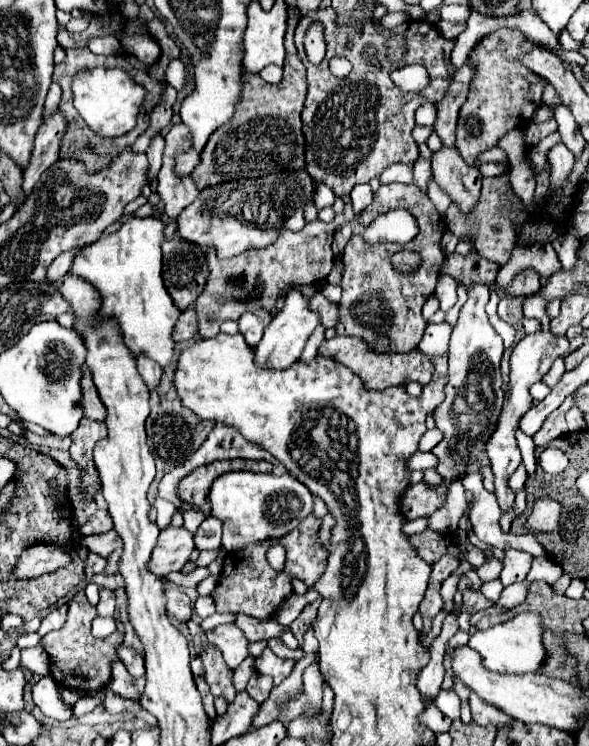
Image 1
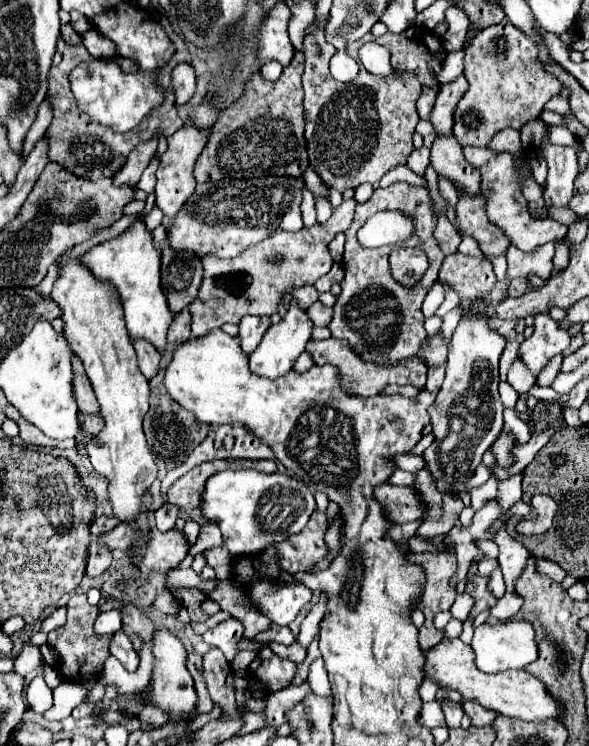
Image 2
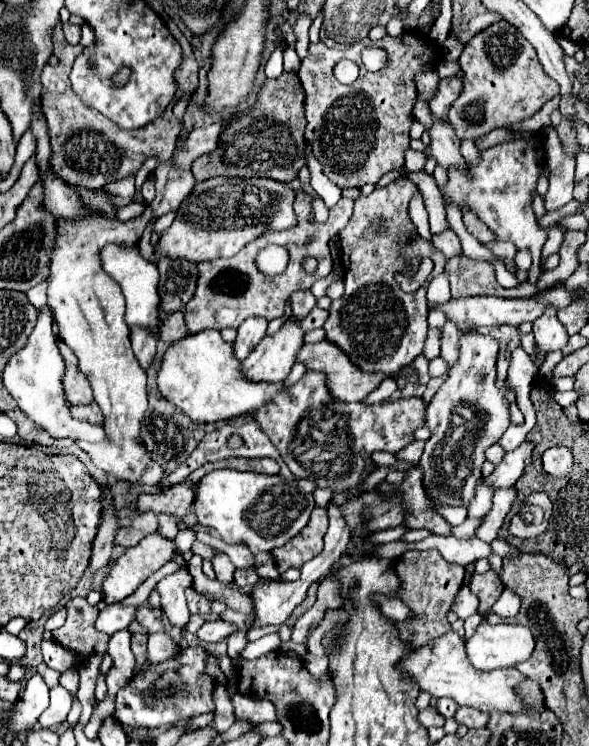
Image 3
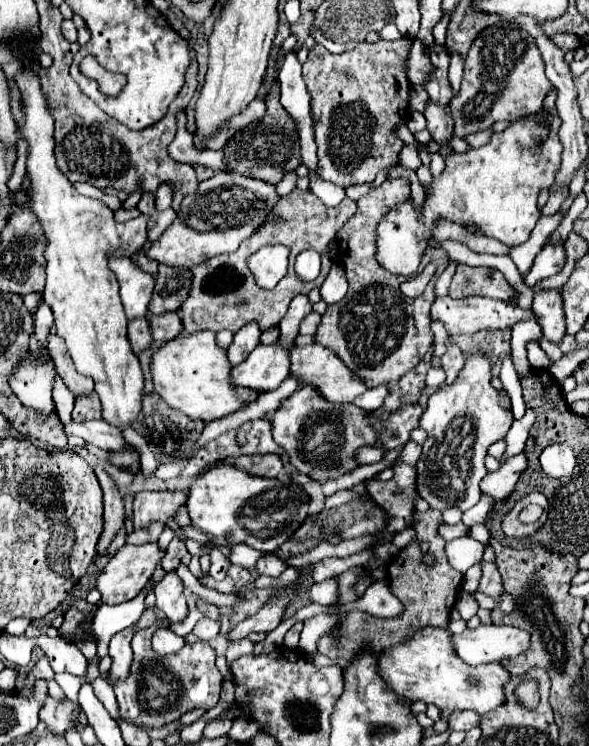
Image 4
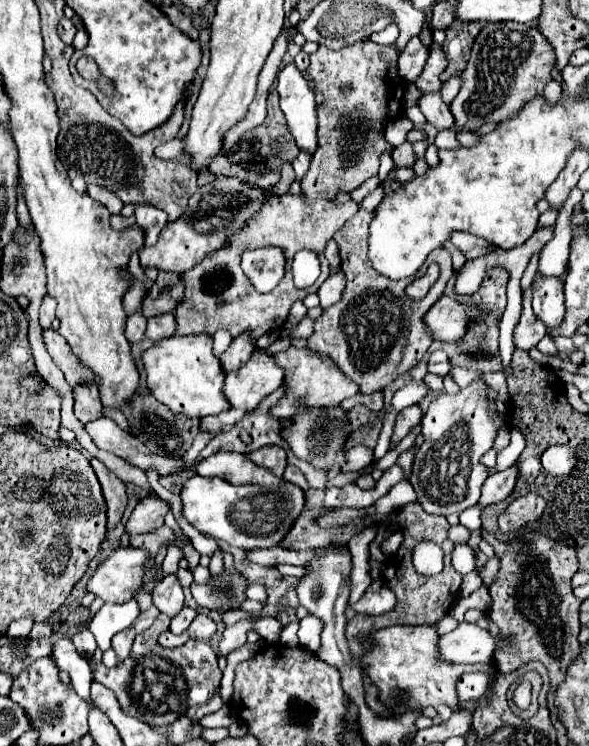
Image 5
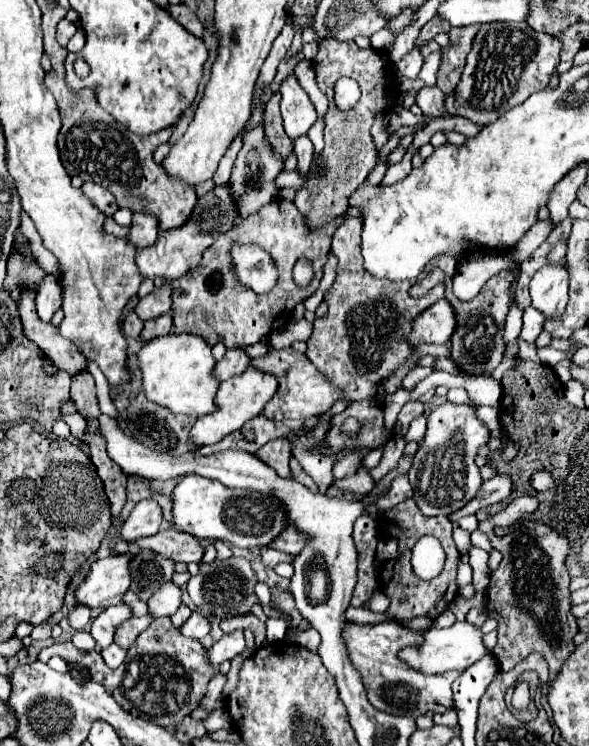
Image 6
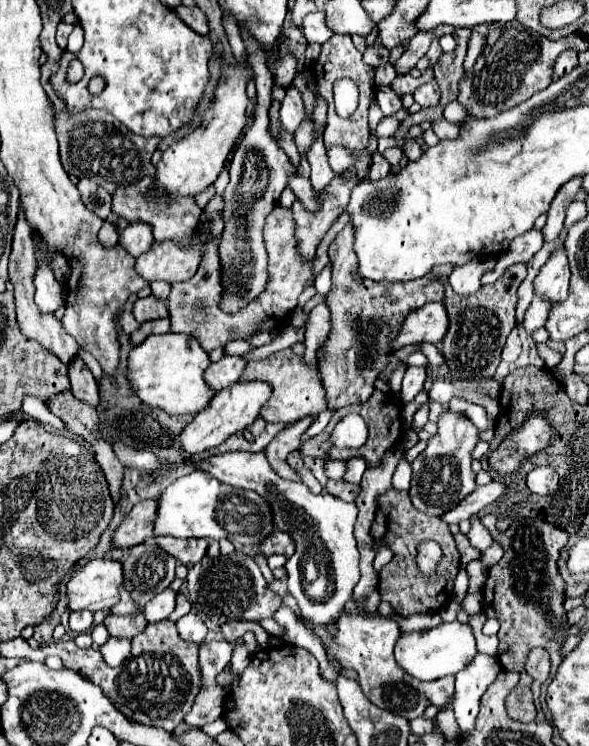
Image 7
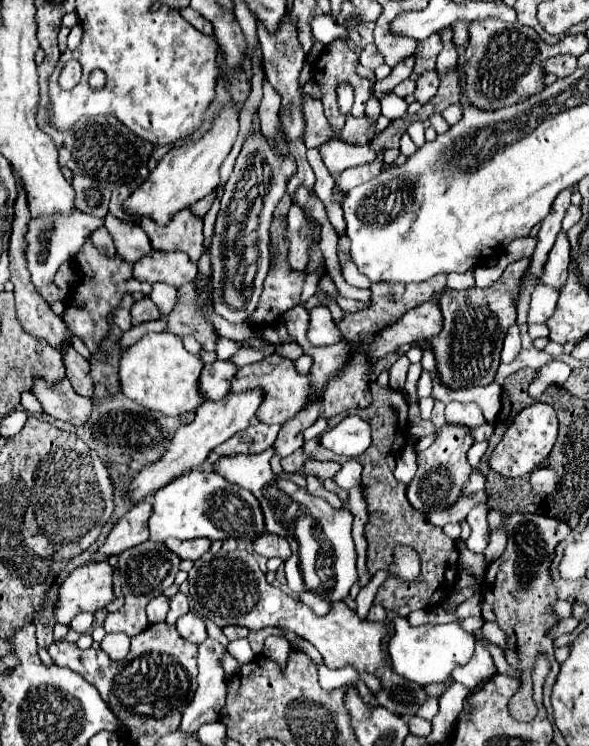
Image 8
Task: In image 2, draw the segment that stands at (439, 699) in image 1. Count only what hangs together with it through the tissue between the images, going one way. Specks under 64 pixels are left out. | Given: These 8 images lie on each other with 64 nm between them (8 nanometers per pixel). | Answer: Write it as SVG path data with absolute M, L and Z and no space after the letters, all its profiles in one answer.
M442 706L444 714L446 714L446 728L452 730L452 728L458 728L460 726L460 720L462 720L462 708L460 706Z

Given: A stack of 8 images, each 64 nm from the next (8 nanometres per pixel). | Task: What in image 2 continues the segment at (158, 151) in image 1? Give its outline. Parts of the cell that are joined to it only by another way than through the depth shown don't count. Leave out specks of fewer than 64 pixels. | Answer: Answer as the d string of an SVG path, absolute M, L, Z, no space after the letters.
M152 158L150 164L148 164L148 168L144 170L140 182L138 182L138 188L140 188L140 190L144 190L144 192L148 192L148 194L154 192L154 186L156 186L156 176L154 176L154 174L156 174L156 168L158 168L158 160Z

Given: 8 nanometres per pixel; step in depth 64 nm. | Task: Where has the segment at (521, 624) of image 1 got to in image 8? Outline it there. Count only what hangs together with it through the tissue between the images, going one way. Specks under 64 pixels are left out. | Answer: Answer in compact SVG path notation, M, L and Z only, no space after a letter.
M388 612L388 616L396 622L396 634L390 640L390 658L392 658L392 668L398 676L430 686L436 682L444 682L450 678L452 670L460 664L466 664L472 656L474 648L474 636L464 632L460 624L422 624L418 628L412 628L406 624L404 618L394 616L394 612Z

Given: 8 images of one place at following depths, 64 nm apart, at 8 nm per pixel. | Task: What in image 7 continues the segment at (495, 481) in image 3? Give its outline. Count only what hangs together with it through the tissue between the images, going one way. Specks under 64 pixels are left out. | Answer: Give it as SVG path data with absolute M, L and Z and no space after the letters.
M490 482L486 486L478 486L456 508L448 510L440 518L446 524L458 524L460 520L468 520L472 514L478 514L482 508L486 508L488 504L492 504L494 500L498 500L504 494L504 490L506 488L502 484L498 484L498 482Z

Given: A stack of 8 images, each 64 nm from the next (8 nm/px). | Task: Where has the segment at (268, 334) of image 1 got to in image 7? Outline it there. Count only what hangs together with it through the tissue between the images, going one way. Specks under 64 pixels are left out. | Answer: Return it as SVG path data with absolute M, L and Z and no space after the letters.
M256 382L256 384L232 384L228 388L224 388L222 392L218 392L208 408L204 408L202 412L198 412L194 416L194 420L180 432L180 450L186 454L184 458L194 458L198 454L202 454L204 450L216 448L218 444L222 444L228 436L248 428L260 414L260 408L268 402L268 396L272 388L268 388L268 384L264 382Z

